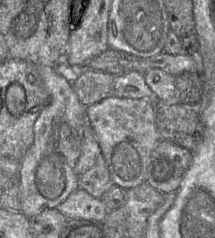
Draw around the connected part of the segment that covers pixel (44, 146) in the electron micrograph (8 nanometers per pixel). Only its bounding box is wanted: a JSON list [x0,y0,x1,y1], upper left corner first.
[18,66,87,219]

